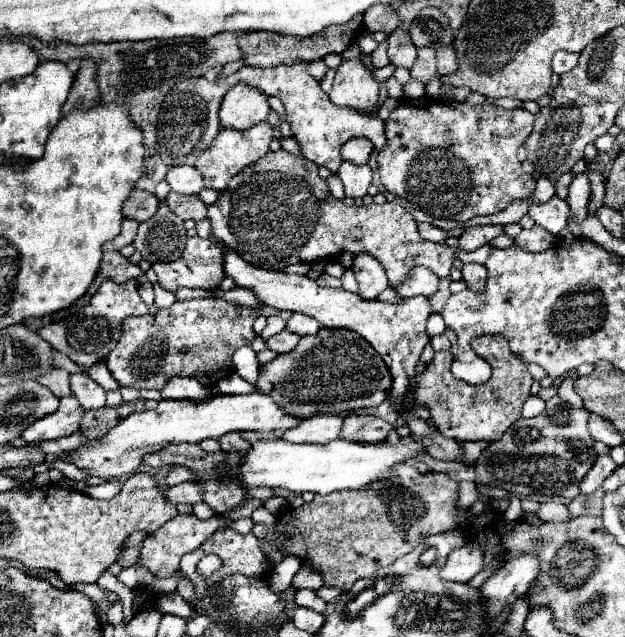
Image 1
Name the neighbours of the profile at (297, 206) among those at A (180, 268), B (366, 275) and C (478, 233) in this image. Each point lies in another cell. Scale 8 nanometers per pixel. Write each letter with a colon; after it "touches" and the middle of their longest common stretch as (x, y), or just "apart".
A: touches (218, 241)
B: touches (378, 261)
C: touches (474, 248)

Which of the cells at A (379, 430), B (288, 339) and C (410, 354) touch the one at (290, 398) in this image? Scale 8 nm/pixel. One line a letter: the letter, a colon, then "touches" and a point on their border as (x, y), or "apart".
A: touches (355, 413)
B: touches (291, 349)
C: touches (371, 346)

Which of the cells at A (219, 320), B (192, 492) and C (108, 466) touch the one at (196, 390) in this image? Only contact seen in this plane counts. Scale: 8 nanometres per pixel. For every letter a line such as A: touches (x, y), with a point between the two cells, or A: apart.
A: touches (187, 376)
B: apart
C: touches (188, 398)

